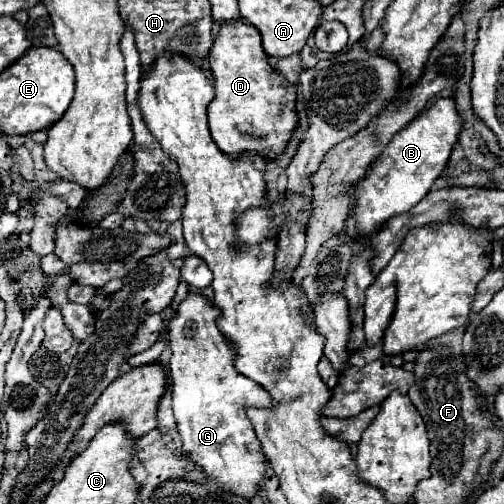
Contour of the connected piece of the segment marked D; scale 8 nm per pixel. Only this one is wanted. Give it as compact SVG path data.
M237 20L223 22L209 52L215 98L209 104L211 136L231 158L257 154L269 160L281 156L295 132L299 118L295 110L295 84L285 80L267 60L255 26Z

